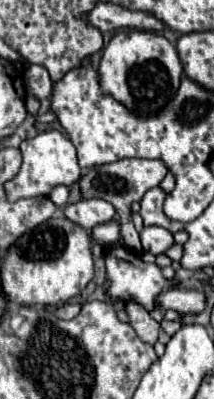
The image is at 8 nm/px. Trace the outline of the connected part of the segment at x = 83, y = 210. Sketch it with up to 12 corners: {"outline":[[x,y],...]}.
{"outline":[[80,199],[64,215],[84,229],[110,221],[114,207]]}

